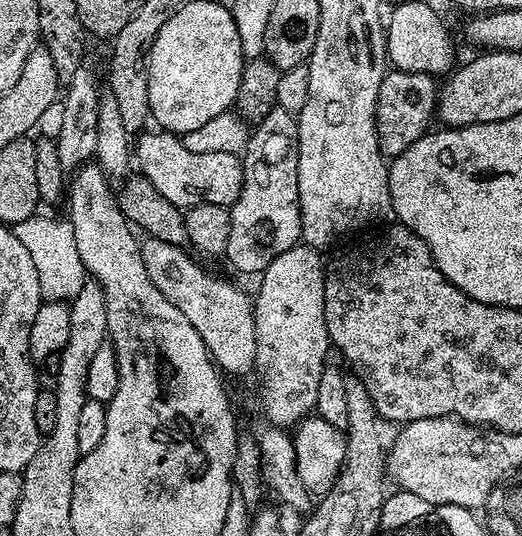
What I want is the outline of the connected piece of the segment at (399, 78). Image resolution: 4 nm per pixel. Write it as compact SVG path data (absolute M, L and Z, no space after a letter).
M401 69L385 72L378 87L376 138L385 159L402 155L419 137L429 132L436 111L438 85L431 73L407 73Z

